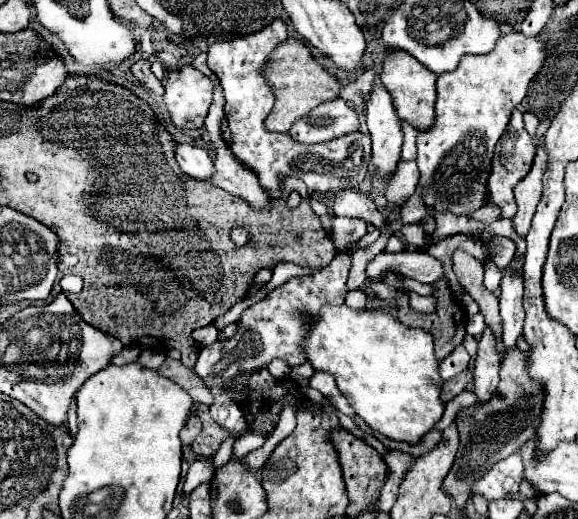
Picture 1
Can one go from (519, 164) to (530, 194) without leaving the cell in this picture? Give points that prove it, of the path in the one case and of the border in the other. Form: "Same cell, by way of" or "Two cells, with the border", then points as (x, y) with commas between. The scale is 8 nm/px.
Two cells, with the border (512, 218), (516, 213), (513, 189), (521, 182), (521, 179), (524, 179), (529, 174), (533, 166), (536, 146), (538, 144)

